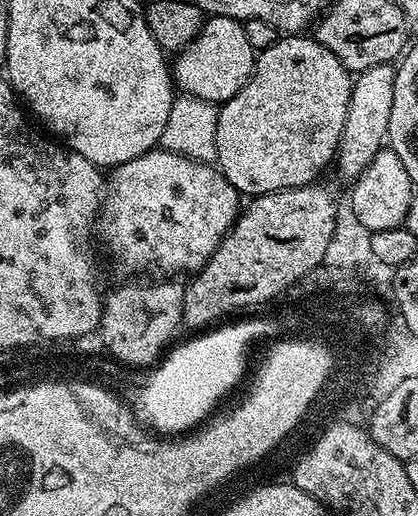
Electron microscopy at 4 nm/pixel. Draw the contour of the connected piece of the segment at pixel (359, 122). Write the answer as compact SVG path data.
M393 63L375 65L360 72L354 78L351 101L347 109L347 121L343 121L341 145L337 148L335 168L346 181L358 179L385 146L389 137L391 121L391 101L393 100Z

